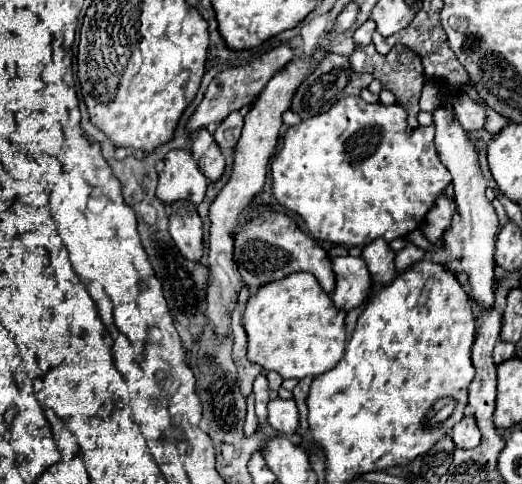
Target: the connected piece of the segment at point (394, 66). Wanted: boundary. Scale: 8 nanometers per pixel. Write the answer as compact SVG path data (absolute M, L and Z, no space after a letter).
M373 45L367 47L357 47L353 55L349 57L351 67L357 73L371 73L377 81L381 81L383 89L391 91L397 97L397 103L407 111L407 133L411 135L417 129L417 113L419 113L419 97L421 97L421 87L425 81L425 71L419 55L415 55L409 47L397 45L393 47L387 55L379 55Z

